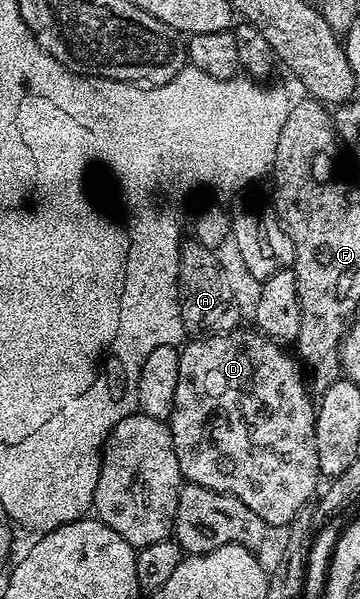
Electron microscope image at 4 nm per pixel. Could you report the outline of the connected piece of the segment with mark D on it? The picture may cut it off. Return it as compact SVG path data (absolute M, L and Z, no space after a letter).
M257 330L242 331L206 334L201 338L191 339L194 340L191 344L183 343L181 345L175 402L168 419L170 433L172 434L172 446L176 450L176 462L180 462L180 470L185 483L204 486L208 490L216 490L220 494L240 498L240 502L244 502L244 506L248 506L248 510L253 510L256 514L260 514L260 518L264 518L267 526L274 526L274 524L289 526L299 519L298 511L310 499L313 501L319 491L320 473L318 470L318 455L316 454L316 430L314 429L316 400L308 387L307 377L304 375L299 361L291 353L290 357L282 349L285 347L281 343L271 340L270 337L262 335Z

